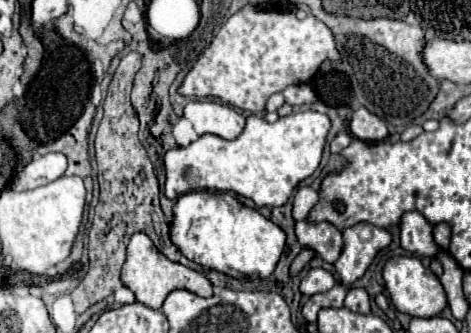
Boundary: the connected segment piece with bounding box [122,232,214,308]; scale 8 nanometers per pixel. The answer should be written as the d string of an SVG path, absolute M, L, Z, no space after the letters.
M136 232L130 238L128 258L122 266L122 282L124 282L124 286L128 286L136 294L136 300L142 302L148 308L160 308L162 302L166 300L166 296L176 288L190 290L190 292L194 292L198 296L204 296L204 298L214 294L212 282L206 278L206 274L196 272L188 266L182 266L180 262L168 260L162 252L158 252L158 248L152 244L152 240L144 232Z

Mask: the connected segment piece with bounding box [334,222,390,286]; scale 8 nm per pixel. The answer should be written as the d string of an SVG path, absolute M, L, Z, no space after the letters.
M362 222L342 230L342 238L342 254L334 266L342 278L342 284L350 286L358 278L362 278L376 252L390 244L390 234L384 228L376 228L368 222Z

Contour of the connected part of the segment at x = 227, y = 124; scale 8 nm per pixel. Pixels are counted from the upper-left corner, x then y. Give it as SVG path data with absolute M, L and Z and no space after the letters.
M192 100L184 108L184 118L202 134L216 134L226 140L234 140L244 130L246 118L232 106L218 104L212 100Z

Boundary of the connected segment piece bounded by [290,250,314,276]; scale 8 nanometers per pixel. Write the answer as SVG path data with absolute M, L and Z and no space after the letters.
M302 250L302 252L296 256L296 260L292 262L292 268L290 268L292 276L296 276L296 274L306 266L306 262L308 262L312 256L314 256L314 252L312 252L312 250Z

